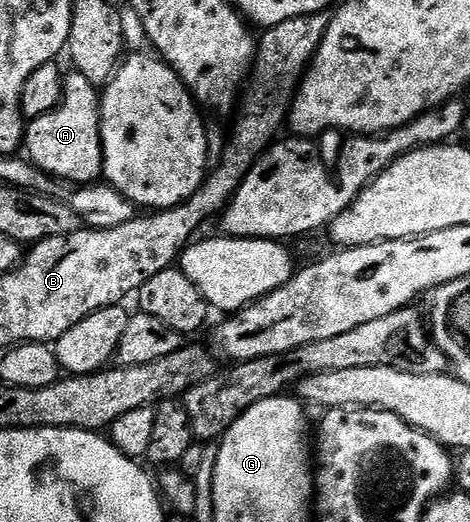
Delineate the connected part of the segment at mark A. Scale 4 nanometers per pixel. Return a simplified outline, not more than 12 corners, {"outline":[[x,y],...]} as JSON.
{"outline":[[66,72],[28,122],[28,160],[58,182],[105,167],[98,86]]}

